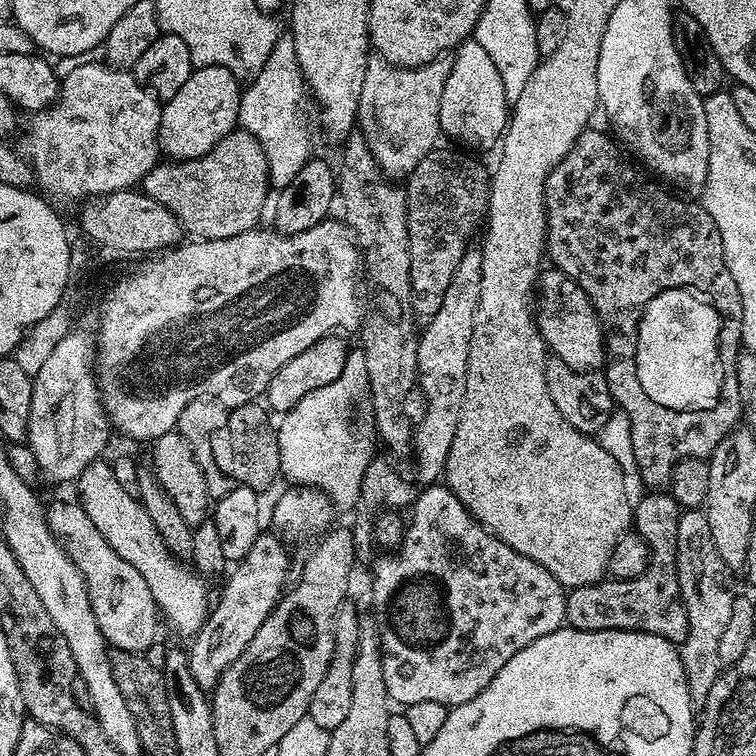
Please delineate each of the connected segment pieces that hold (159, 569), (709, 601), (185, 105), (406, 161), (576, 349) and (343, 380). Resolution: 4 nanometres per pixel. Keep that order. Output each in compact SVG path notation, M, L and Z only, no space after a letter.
M98 459L90 466L86 466L86 470L82 470L80 477L75 480L74 488L80 495L78 497L80 508L86 510L86 518L90 518L90 522L94 522L94 526L98 526L98 534L102 534L102 538L106 538L106 542L110 542L110 546L114 546L114 554L118 554L118 558L126 558L126 562L130 562L130 566L134 566L134 570L138 570L138 574L142 574L142 578L146 578L146 586L150 586L150 594L154 594L154 602L159 615L163 619L165 616L169 626L174 631L181 632L186 638L197 633L208 618L210 611L210 600L208 604L209 581L201 576L195 568L181 562L165 546L162 542L162 534L158 534L158 530L154 530L154 522L150 518L150 514L146 514L146 510L140 505L139 499L126 494L126 490L122 490L122 486L118 483L118 478L114 478L111 463Z
M681 511L678 522L678 546L676 547L676 573L680 586L680 597L688 619L688 633L678 645L680 661L686 671L686 682L693 705L702 706L709 697L710 688L724 669L718 645L726 630L730 610L734 607L737 593L732 592L733 569L722 562L714 538L710 538L710 522L707 511Z
M222 66L196 68L186 86L163 105L160 113L160 150L173 161L193 160L218 146L240 119L241 81Z
M443 52L430 63L417 68L393 68L381 56L369 55L356 119L359 131L363 132L364 140L370 146L381 172L393 181L403 181L418 166L418 162L422 162L422 158L426 158L426 154L430 154L433 148L437 147L439 140L436 139L442 136L439 106L442 101L443 87L451 72L452 59L452 52Z
M552 266L549 267L549 272L548 269L541 271L538 277L538 296L539 292L540 304L538 300L534 315L551 355L566 362L566 366L570 366L576 372L595 372L603 369L606 364L604 330L582 286L573 284L565 272L560 272Z
M349 351L346 358L346 366L342 374L330 386L318 386L298 406L294 406L289 412L279 417L280 424L275 425L276 437L278 438L278 462L280 463L280 476L288 479L292 486L303 486L305 488L316 488L328 497L333 509L337 513L351 513L359 502L362 490L363 475L366 468L374 460L372 454L372 440L374 444L374 432L371 427L352 428L348 421L348 415L352 412L352 403L356 400L356 392L363 393L366 388L366 358L363 351Z

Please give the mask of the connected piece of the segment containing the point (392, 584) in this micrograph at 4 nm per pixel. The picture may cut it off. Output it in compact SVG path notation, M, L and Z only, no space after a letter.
M434 483L425 487L421 492L411 505L412 521L411 518L407 521L404 541L400 548L381 555L381 560L377 562L376 569L372 572L372 604L376 607L376 620L380 623L378 637L382 654L382 674L386 682L388 699L393 705L407 706L414 702L442 702L455 706L470 702L475 696L482 694L482 690L490 686L494 674L498 674L498 670L502 670L502 666L506 666L506 662L510 662L510 658L514 658L518 650L526 650L530 642L538 642L538 638L546 638L546 634L565 627L566 590L558 582L558 578L554 578L554 574L546 570L546 566L518 554L518 550L506 546L506 542L502 542L493 532L483 528L468 513L466 506L462 506L459 498L443 483Z

